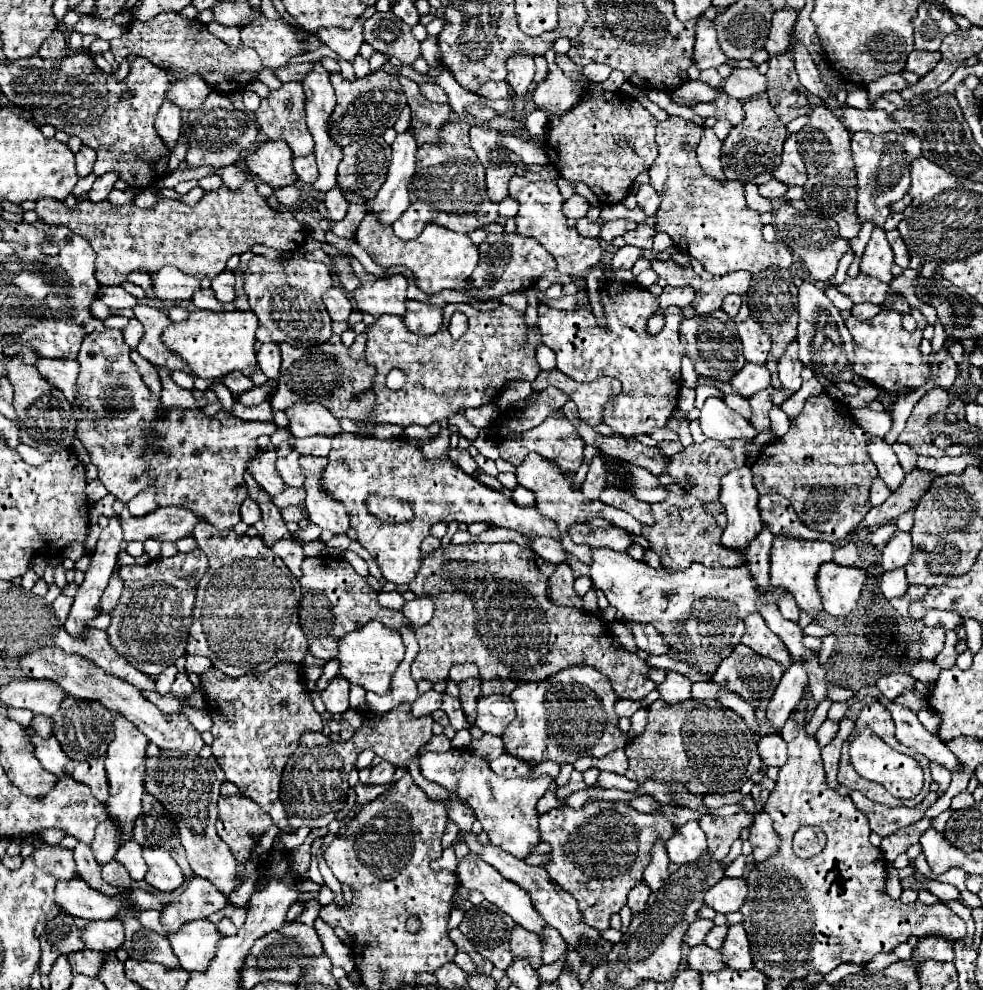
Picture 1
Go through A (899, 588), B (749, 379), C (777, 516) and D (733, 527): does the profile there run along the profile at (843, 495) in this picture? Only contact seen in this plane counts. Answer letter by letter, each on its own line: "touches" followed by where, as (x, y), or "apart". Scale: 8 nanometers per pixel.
A: apart
B: apart
C: touches (795, 512)
D: touches (753, 482)

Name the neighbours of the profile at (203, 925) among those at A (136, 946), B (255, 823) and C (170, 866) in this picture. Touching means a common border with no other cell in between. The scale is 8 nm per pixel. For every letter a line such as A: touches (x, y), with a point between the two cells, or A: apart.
A: touches (173, 950)
B: apart
C: apart

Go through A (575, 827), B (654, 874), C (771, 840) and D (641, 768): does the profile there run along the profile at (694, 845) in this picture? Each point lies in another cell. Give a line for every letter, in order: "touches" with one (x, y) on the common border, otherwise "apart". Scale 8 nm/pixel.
A: touches (671, 834)
B: touches (667, 852)
C: apart
D: apart

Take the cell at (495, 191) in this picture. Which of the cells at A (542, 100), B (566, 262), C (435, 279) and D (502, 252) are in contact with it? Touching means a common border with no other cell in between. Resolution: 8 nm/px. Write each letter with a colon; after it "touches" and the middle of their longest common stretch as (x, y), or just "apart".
A: apart
B: touches (509, 183)
C: apart
D: apart

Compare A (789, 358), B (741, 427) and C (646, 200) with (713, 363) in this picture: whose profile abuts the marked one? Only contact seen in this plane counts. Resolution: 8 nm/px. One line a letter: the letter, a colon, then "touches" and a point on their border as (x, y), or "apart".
A: apart
B: apart
C: apart

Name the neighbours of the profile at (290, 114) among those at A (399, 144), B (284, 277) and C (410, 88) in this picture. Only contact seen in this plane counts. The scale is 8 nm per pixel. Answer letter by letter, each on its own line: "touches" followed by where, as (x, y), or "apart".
A: apart
B: apart
C: apart

